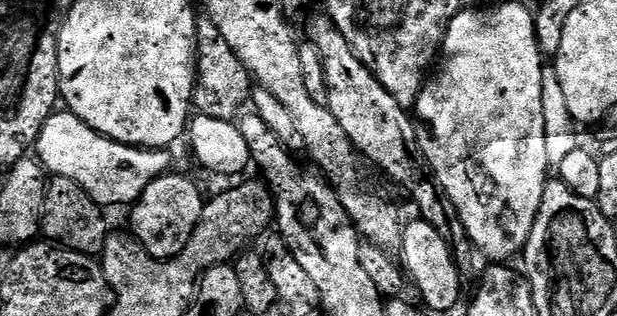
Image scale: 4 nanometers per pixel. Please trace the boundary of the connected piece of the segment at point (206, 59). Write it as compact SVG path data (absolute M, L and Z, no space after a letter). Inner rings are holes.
M205 17L198 19L198 36L196 37L198 52L194 62L195 89L193 108L201 115L214 117L216 120L228 120L235 122L242 114L242 109L249 104L252 97L254 82L250 74L246 71L232 53L228 41L224 41L220 29L210 19Z

